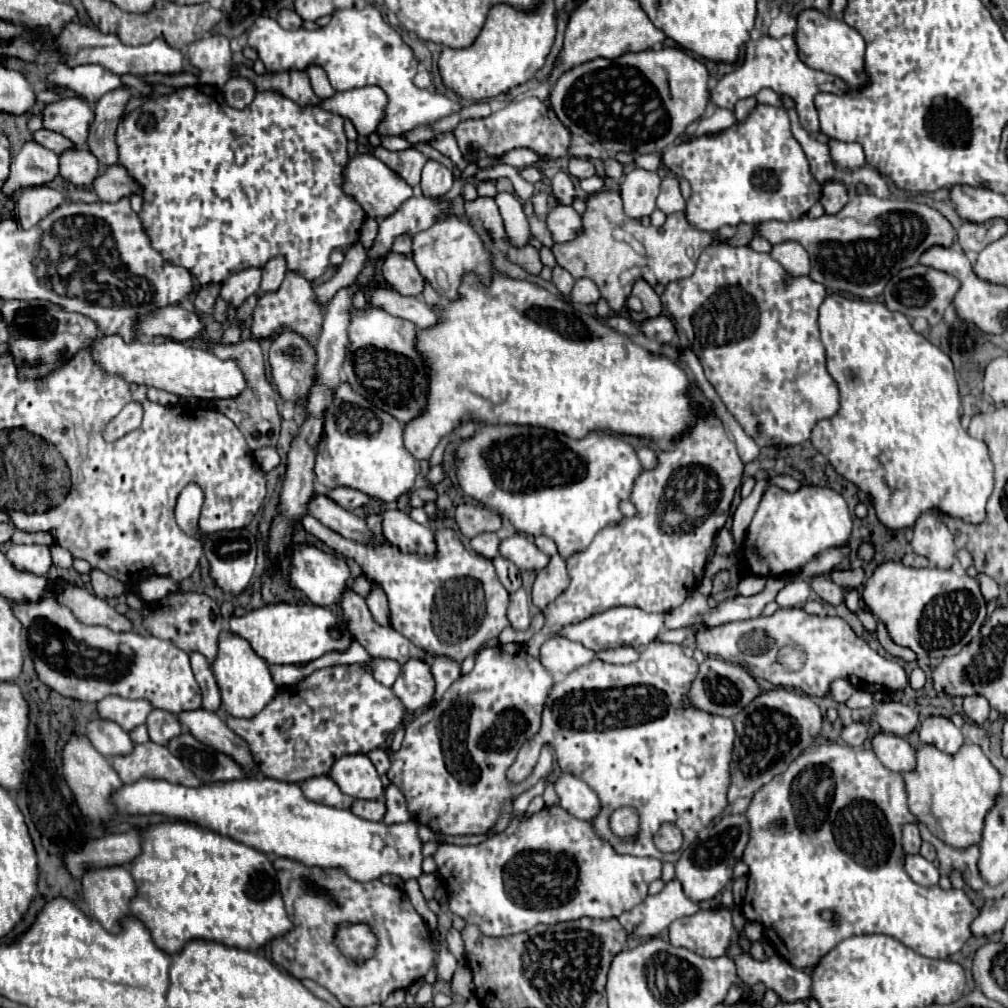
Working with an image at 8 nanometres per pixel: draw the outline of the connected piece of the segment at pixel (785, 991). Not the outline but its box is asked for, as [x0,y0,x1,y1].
[727,935,811,1001]

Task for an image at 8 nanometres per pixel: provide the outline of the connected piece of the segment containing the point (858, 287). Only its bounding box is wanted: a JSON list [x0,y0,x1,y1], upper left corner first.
[729,193,955,299]

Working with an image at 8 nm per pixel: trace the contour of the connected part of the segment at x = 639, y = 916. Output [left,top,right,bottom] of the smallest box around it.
[619,879,699,937]

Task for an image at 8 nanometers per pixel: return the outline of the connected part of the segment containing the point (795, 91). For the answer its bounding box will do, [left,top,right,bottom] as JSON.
[711,35,849,133]

